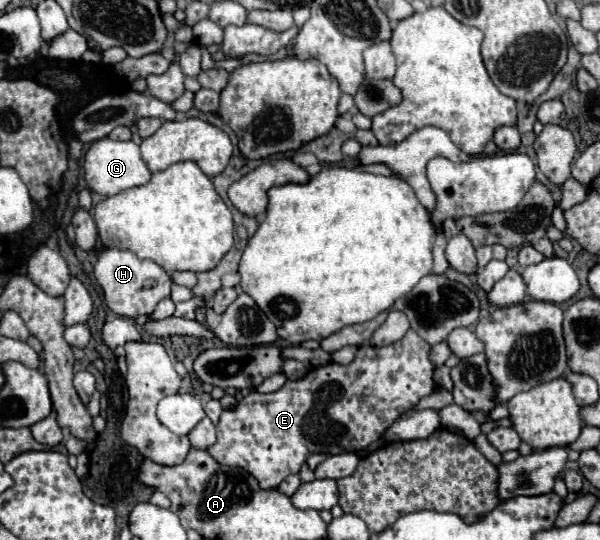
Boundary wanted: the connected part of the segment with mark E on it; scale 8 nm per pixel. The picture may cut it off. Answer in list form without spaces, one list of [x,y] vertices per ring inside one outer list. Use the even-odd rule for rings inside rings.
[[[408,331],[402,341],[396,341],[386,347],[358,347],[358,353],[352,363],[338,365],[326,363],[316,367],[298,381],[286,381],[286,385],[274,393],[248,393],[234,409],[222,411],[222,417],[216,425],[218,441],[208,447],[208,453],[220,463],[228,467],[240,467],[256,477],[262,489],[276,489],[288,475],[298,473],[306,463],[310,453],[338,455],[338,453],[356,453],[370,443],[378,441],[384,431],[412,405],[416,405],[422,397],[428,397],[434,391],[434,365],[428,357],[430,345],[424,343],[416,335],[416,331]]]

